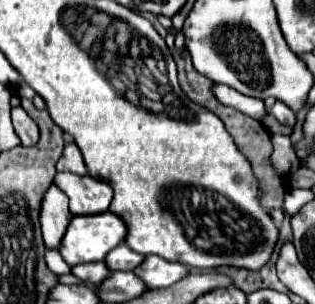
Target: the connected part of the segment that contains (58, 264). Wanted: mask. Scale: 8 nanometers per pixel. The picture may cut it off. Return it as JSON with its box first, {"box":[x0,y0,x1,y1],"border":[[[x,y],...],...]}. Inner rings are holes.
{"box":[44,249,71,275],"border":[[[46,249],[44,258],[48,268],[57,275],[71,273],[71,266],[63,260],[57,249]]]}

